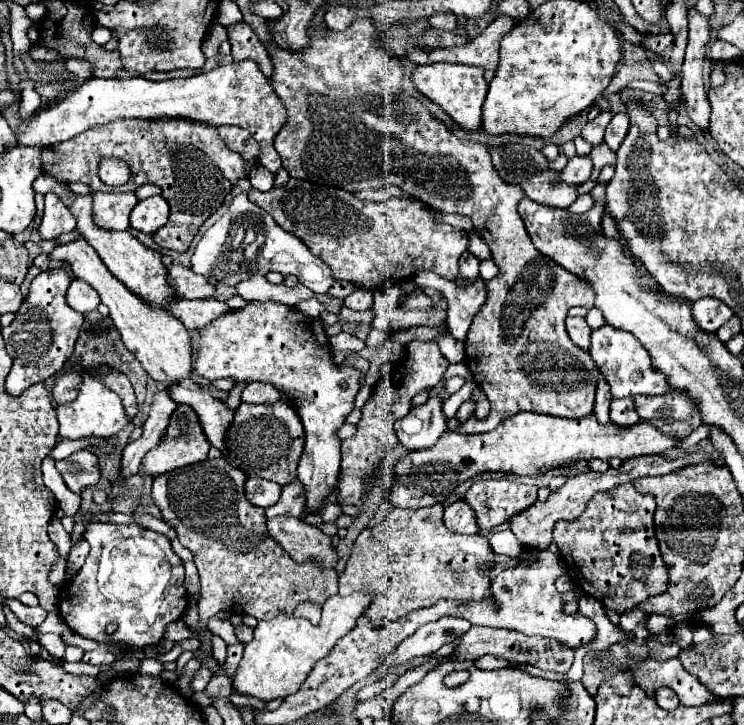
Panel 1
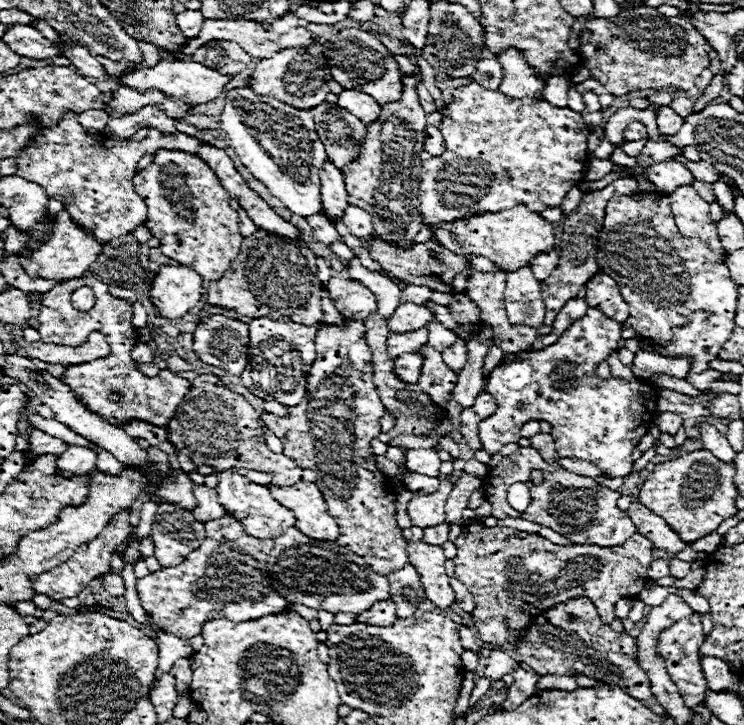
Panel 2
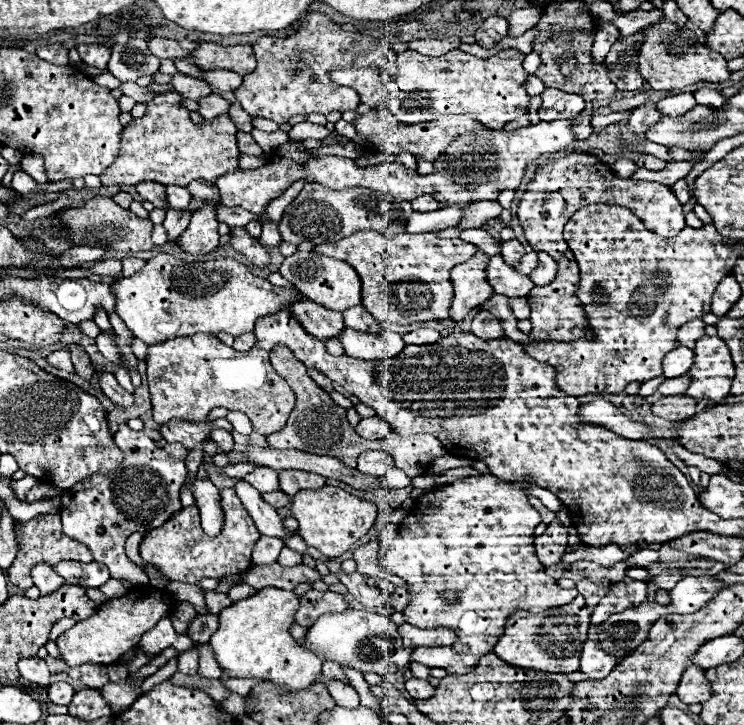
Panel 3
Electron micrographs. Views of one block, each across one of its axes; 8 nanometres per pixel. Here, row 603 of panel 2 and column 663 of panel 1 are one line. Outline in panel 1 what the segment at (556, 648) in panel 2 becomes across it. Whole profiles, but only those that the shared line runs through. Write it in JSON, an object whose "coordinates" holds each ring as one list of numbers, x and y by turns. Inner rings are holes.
{"coordinates":[[620,484,610,488,608,492,598,492,588,502,584,514,572,522,558,522,554,528,554,542,558,544,560,556,566,560,568,576,576,586,580,586,588,596,600,600,604,606,620,612,632,610,638,602,644,602,650,596,656,596,666,590,668,574,664,562,660,562,660,552,656,548,656,532,654,532,654,516,656,502,652,494,640,494,636,488,628,484]]}

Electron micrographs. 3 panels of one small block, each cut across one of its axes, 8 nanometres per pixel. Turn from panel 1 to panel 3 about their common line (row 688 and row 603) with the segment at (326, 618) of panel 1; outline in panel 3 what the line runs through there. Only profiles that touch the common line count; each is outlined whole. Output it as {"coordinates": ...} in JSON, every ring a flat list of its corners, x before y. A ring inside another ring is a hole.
{"coordinates":[[264,588,222,610,218,630,208,642,220,668,230,672,232,678,260,678,262,682,272,682,286,694,308,690,320,676,322,660,290,636,296,608,298,596,292,590]]}

